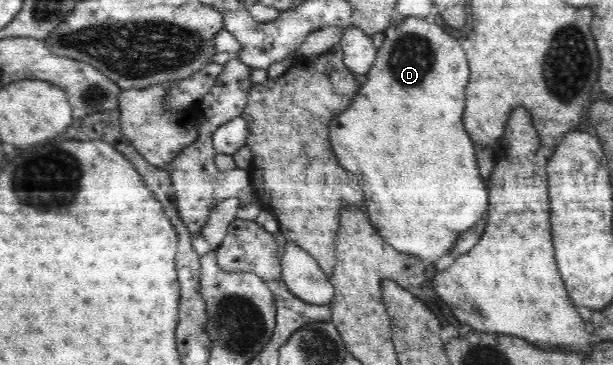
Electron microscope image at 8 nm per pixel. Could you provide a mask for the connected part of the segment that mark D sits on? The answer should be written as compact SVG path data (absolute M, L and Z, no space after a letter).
M412 16L412 18L402 18L402 20L397 27L389 25L384 31L385 39L378 49L376 60L371 69L365 74L368 76L368 80L358 90L358 96L352 102L352 106L330 122L330 142L332 142L334 154L340 162L340 166L344 166L348 172L352 172L356 176L362 176L360 184L362 184L362 190L364 190L364 196L366 196L366 213L372 222L372 226L380 233L380 236L383 236L384 241L398 252L412 254L429 264L436 262L438 258L448 256L460 236L482 218L482 214L488 208L488 192L484 188L484 182L480 178L478 164L476 164L478 149L475 144L470 142L470 138L464 130L464 122L462 122L464 108L466 108L466 84L468 84L469 64L464 50L460 48L456 38L448 35L432 19Z

